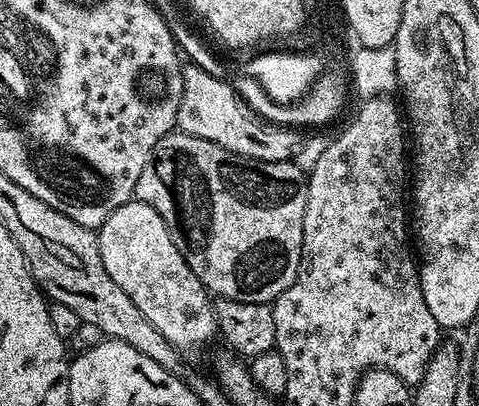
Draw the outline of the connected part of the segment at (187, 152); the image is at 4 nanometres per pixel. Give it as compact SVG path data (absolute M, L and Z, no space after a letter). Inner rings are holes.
M170 132L159 140L159 144L155 144L147 164L143 164L143 172L139 172L139 184L135 184L135 198L136 201L155 208L155 212L159 212L159 216L163 216L163 220L171 232L171 240L175 240L175 248L179 248L183 260L187 260L191 272L195 272L195 276L203 283L210 295L217 298L243 300L244 302L272 304L284 290L291 288L301 263L303 212L307 208L308 187L306 171L300 170L296 161L256 162L253 158L240 158L239 155L231 153L219 144L211 144L211 140L203 140L180 132Z

